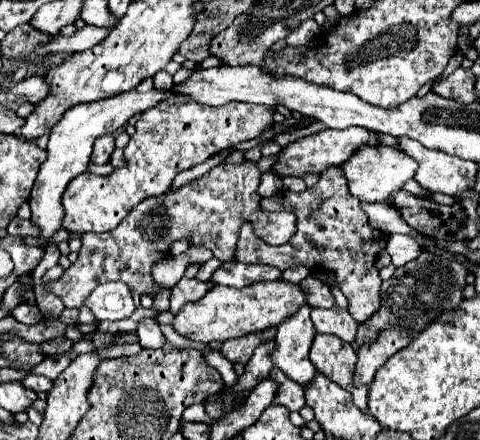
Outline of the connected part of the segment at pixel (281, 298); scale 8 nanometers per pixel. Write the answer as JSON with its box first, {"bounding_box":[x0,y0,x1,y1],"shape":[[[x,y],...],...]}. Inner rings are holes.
{"bounding_box":[174,280,306,342],"shape":[[[286,280],[274,282],[258,282],[246,288],[230,288],[230,286],[214,286],[208,290],[200,300],[188,302],[176,316],[174,316],[174,330],[190,340],[196,342],[224,342],[228,338],[246,336],[252,332],[262,332],[268,328],[278,326],[292,314],[296,314],[302,306],[306,306],[306,294],[300,284],[292,284]]]}

